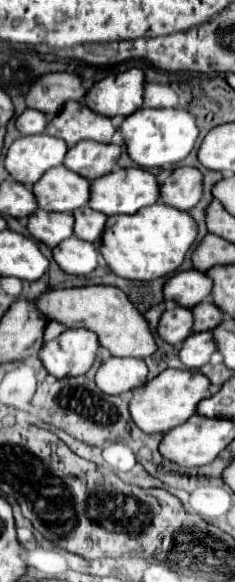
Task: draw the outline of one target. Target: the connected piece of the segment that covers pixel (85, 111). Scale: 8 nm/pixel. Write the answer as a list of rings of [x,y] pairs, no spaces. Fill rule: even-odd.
[[[78,102],[64,104],[62,112],[58,112],[58,116],[50,120],[50,128],[46,128],[46,134],[62,138],[68,148],[80,140],[96,140],[108,144],[114,132],[116,128],[110,124],[110,118],[98,116],[88,106],[80,106]]]

